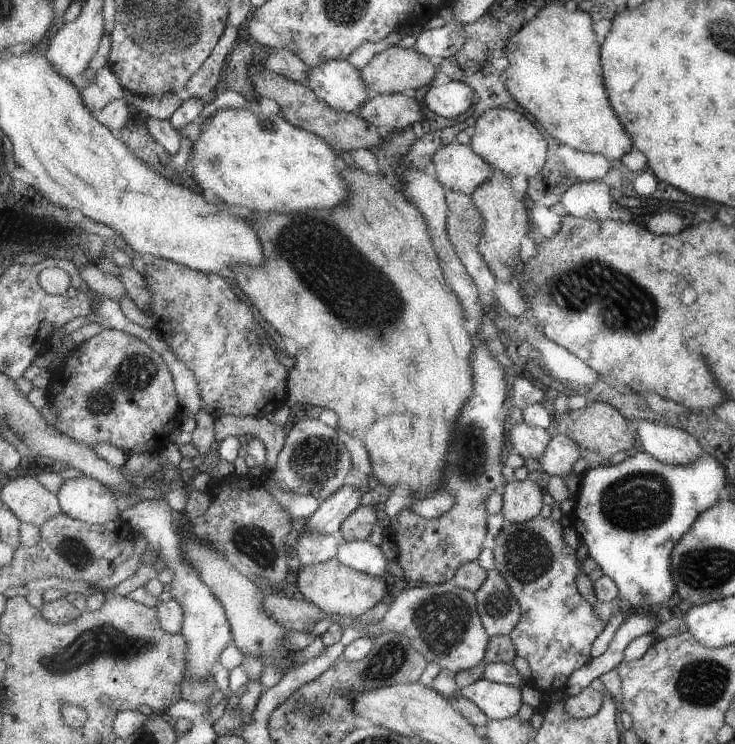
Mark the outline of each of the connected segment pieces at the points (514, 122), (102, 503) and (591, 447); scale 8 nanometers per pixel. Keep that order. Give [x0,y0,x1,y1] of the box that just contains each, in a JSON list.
[[470,107,549,180],[58,475,122,524],[562,402,638,457]]

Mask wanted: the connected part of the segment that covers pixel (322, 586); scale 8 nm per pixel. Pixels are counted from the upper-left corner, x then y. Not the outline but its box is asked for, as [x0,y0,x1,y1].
[296,558,388,618]

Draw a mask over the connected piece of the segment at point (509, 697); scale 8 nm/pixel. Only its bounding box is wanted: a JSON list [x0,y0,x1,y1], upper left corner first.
[461,678,523,719]

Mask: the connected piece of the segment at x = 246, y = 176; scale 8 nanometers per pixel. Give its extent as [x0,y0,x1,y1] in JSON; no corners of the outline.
[188,108,347,214]

